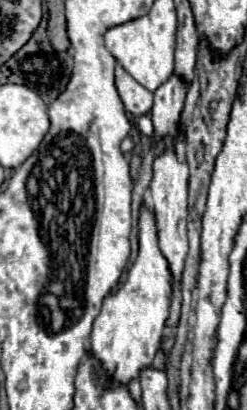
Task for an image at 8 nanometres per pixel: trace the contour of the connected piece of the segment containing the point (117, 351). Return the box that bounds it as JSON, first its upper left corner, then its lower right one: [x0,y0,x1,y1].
[91,203,173,385]

